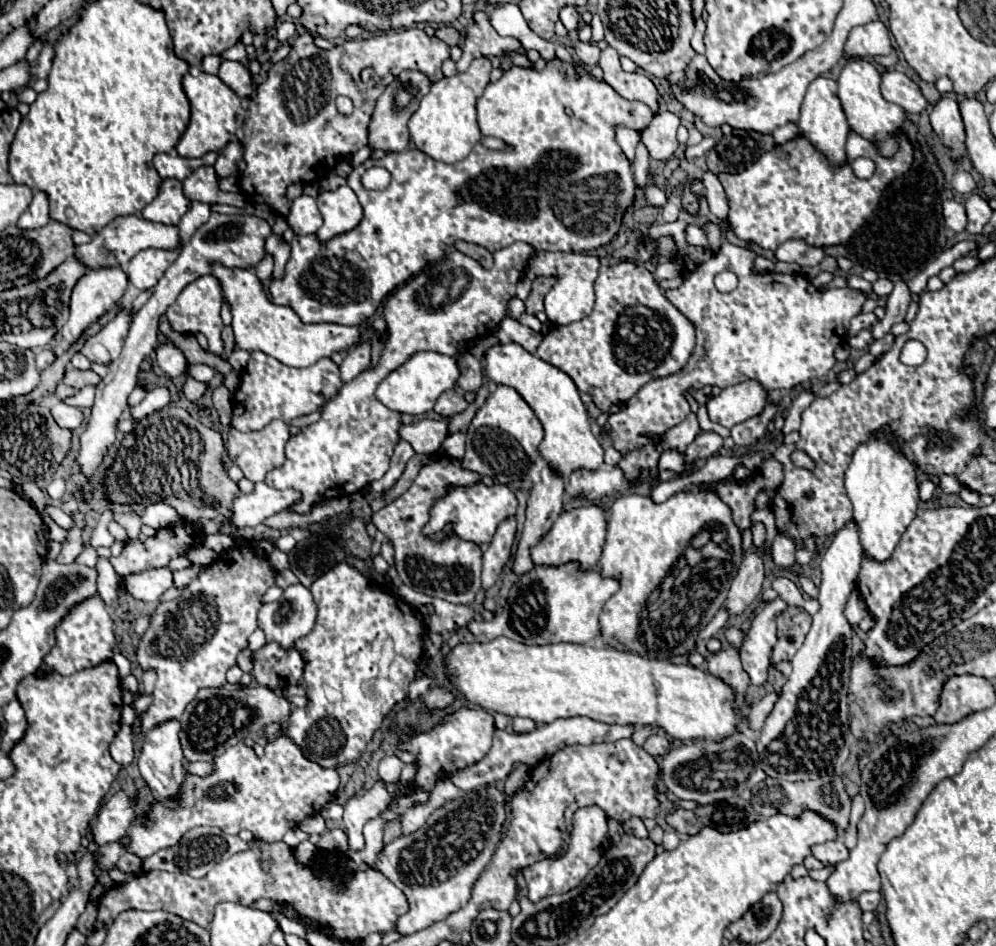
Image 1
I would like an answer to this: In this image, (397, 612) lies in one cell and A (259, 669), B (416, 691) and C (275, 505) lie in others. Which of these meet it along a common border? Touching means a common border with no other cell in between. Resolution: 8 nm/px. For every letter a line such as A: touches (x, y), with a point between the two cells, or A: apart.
A: touches (304, 661)
B: touches (408, 686)
C: apart

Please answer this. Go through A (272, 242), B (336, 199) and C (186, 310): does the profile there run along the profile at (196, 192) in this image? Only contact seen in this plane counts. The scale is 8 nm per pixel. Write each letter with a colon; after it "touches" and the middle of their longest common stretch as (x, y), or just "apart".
A: apart
B: apart
C: apart

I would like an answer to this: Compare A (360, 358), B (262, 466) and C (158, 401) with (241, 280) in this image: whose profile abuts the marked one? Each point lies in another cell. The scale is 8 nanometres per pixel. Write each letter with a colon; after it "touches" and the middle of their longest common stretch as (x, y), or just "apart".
A: touches (350, 346)
B: apart
C: apart

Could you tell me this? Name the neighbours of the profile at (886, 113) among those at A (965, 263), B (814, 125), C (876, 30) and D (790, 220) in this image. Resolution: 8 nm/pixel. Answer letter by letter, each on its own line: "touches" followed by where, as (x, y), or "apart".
A: apart
B: touches (841, 104)
C: touches (856, 56)
D: touches (877, 145)

